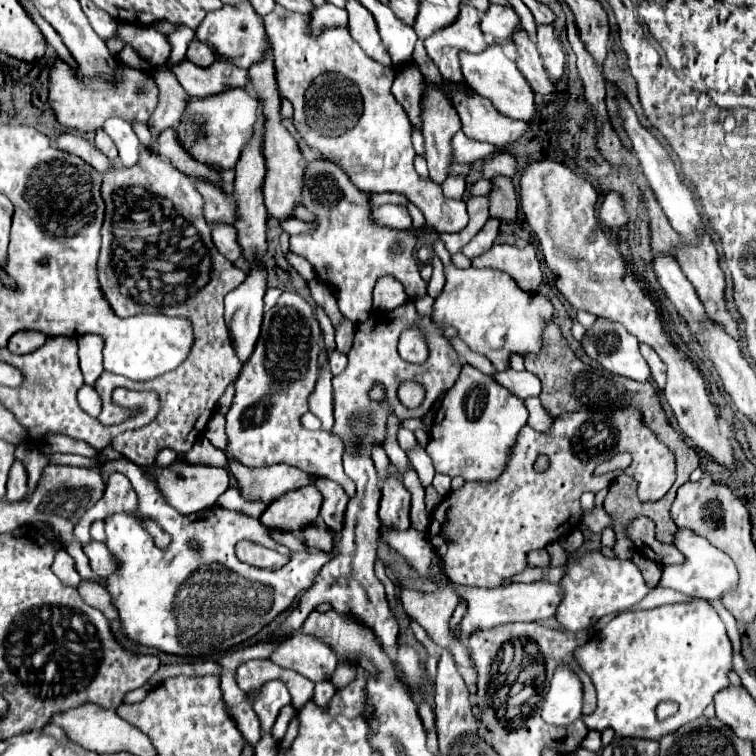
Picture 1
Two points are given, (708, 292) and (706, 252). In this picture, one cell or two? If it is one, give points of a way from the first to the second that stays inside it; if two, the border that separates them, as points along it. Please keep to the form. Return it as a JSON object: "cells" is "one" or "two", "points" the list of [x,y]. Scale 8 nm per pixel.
{"cells":"one","points":[[710,273]]}

